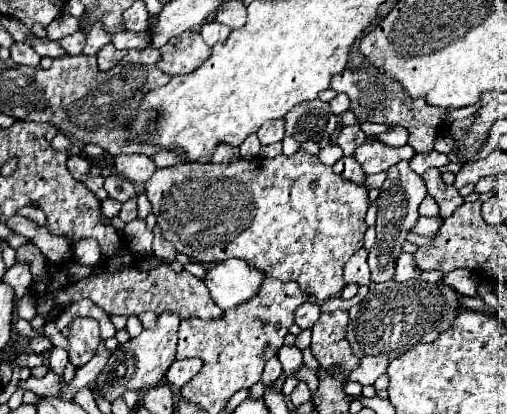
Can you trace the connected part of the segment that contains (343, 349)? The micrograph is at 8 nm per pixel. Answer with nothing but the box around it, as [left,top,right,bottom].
[312,311,360,377]

